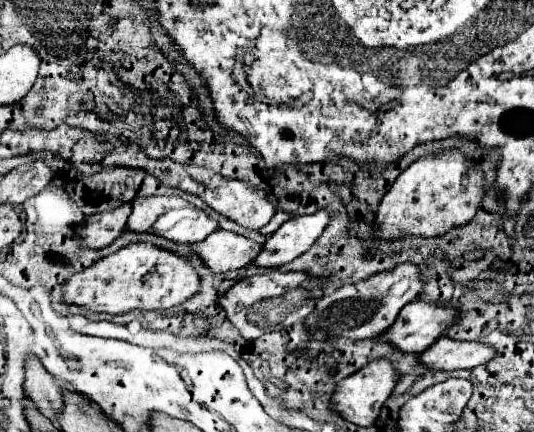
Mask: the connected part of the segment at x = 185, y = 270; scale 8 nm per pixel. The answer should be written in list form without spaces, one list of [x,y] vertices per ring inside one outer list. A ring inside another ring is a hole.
[[[130,242],[116,250],[114,254],[98,260],[88,270],[74,274],[64,284],[64,302],[66,304],[82,304],[92,312],[108,312],[108,314],[122,314],[130,312],[134,308],[138,310],[166,310],[172,306],[178,306],[180,302],[186,302],[194,294],[200,292],[200,276],[196,268],[192,266],[190,258],[178,256],[170,250],[164,250],[160,246],[154,246],[150,242]]]

